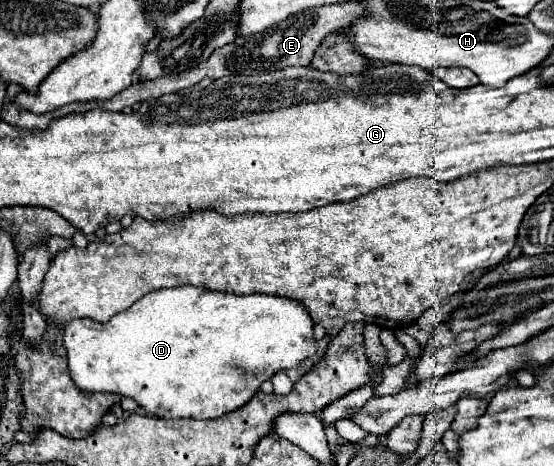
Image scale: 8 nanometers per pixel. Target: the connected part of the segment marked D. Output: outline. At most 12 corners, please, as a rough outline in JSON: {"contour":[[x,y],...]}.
{"contour":[[156,290],[64,328],[84,392],[218,418],[316,352],[302,302]]}

